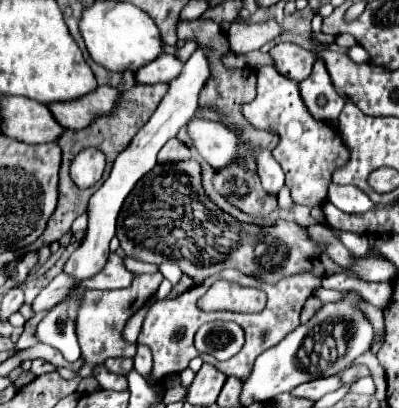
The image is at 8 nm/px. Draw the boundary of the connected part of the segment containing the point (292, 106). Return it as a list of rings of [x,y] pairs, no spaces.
[[[263,65],[257,69],[257,97],[255,101],[243,105],[243,115],[253,127],[267,129],[279,135],[279,145],[273,157],[285,171],[285,183],[291,189],[291,197],[301,205],[323,205],[327,201],[327,185],[331,183],[331,171],[339,163],[347,161],[347,149],[339,141],[337,129],[323,121],[315,121],[305,103],[299,99],[299,83],[287,79],[275,71],[273,65]]]

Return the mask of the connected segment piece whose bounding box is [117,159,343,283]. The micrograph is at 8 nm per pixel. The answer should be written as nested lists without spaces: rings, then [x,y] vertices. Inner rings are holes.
[[[195,159],[189,161],[169,161],[169,163],[157,163],[145,177],[139,181],[133,191],[127,195],[121,213],[117,217],[117,237],[121,241],[121,249],[127,257],[135,257],[139,261],[147,263],[165,263],[173,261],[179,263],[181,271],[195,279],[195,283],[201,283],[205,277],[219,273],[221,269],[239,269],[247,271],[247,275],[253,275],[255,279],[261,279],[265,283],[277,283],[279,279],[295,273],[295,271],[313,271],[319,277],[343,273],[339,265],[335,265],[323,247],[315,245],[309,237],[305,227],[299,227],[293,221],[275,221],[271,227],[259,227],[241,223],[235,217],[231,217],[227,211],[219,209],[205,193],[201,185],[201,165]]]

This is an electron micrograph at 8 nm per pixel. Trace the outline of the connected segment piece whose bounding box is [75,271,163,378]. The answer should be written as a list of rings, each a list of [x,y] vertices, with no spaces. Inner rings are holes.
[[[151,273],[151,275],[139,275],[133,279],[133,283],[125,289],[113,289],[113,291],[87,291],[83,299],[79,301],[77,317],[75,317],[75,333],[81,345],[81,357],[83,365],[77,371],[79,377],[85,378],[93,375],[93,367],[103,363],[109,357],[133,357],[135,355],[135,345],[129,345],[121,339],[121,331],[125,323],[129,321],[131,315],[135,315],[147,301],[149,297],[157,291],[163,275]]]

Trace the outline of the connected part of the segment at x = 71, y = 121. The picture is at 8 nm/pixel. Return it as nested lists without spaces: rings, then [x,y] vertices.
[[[97,87],[95,91],[79,99],[71,99],[67,103],[51,103],[49,111],[61,127],[79,129],[79,127],[87,127],[91,119],[111,111],[111,107],[115,107],[117,97],[119,97],[117,89]]]

